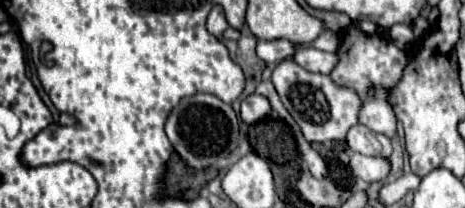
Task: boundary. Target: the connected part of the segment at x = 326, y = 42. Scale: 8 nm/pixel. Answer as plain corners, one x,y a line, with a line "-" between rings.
325,30
311,46
319,48
319,50
325,50
325,52
337,52
339,38
337,38
337,34
333,30

